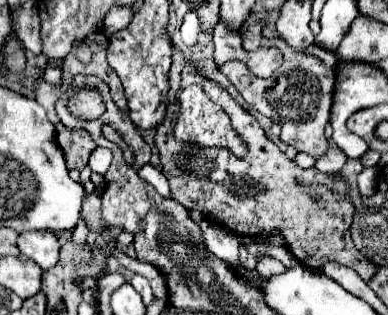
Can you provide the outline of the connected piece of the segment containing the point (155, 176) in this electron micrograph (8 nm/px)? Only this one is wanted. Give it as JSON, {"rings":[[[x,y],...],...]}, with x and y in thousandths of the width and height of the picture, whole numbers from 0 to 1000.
{"rings":[[[374,521],[374,527],[358,540],[358,559],[374,565],[384,584],[394,584],[405,610],[415,610],[415,616],[425,616],[425,622],[441,622],[441,610],[436,610],[436,578],[430,578],[430,565],[420,559],[415,540],[394,533],[389,521]]]}

